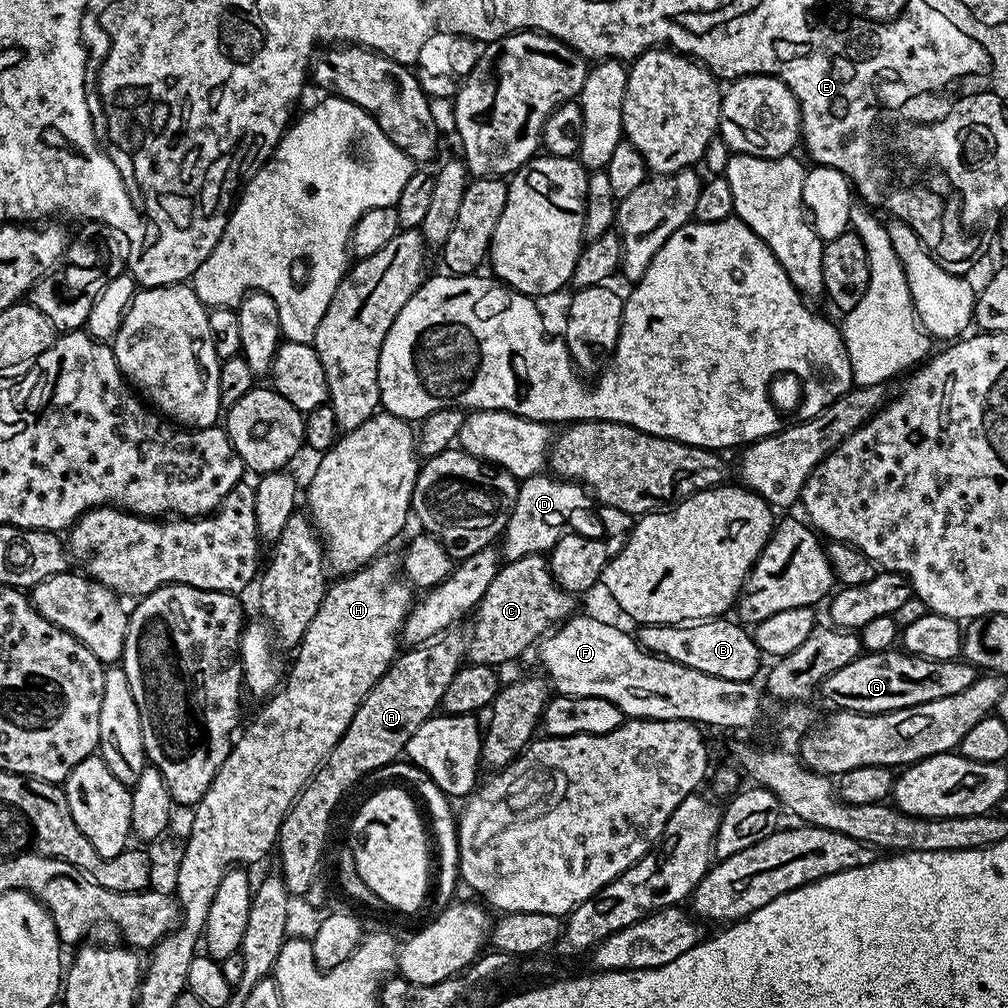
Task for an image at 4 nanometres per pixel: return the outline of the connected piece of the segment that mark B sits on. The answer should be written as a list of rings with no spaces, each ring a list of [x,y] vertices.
[[[713,618],[691,626],[665,626],[650,624],[639,629],[638,643],[665,660],[675,660],[677,664],[710,674],[714,678],[727,680],[755,681],[760,668],[762,653],[753,640],[753,633],[745,630],[739,623],[731,624],[728,618]]]

